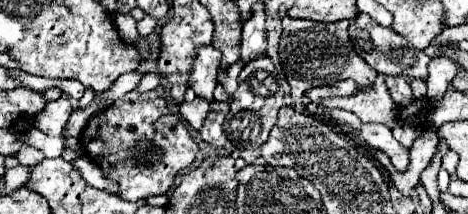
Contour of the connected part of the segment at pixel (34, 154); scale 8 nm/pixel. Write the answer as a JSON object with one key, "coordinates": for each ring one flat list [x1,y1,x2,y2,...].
{"coordinates":[[23,146,19,152,17,152,17,158,19,158,19,162,21,164,27,164,27,166,33,166,33,164,39,164,45,156,39,152,39,150,35,150,35,148,31,148,31,146]]}

